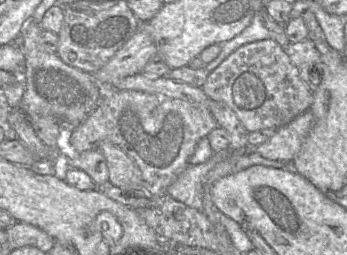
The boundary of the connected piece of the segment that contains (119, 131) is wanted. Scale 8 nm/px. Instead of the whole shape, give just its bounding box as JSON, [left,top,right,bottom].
[70,86,217,195]

